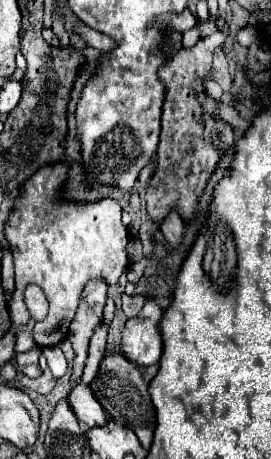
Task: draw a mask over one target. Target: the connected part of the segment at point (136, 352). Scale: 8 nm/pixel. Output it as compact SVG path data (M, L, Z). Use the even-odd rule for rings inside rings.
M147 300L139 316L129 318L121 332L121 352L139 368L157 364L163 354L161 332L157 328L161 316L163 308L157 306L153 300Z

